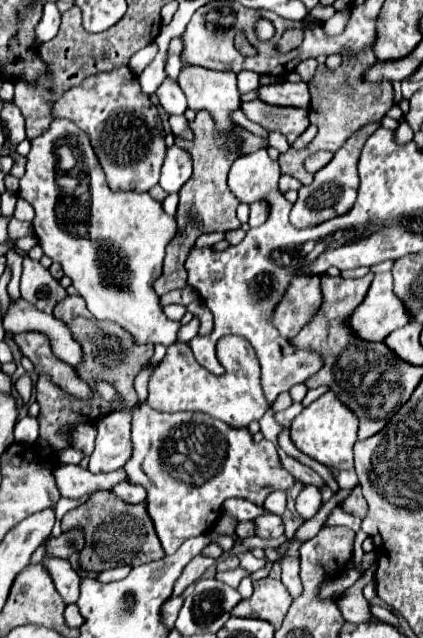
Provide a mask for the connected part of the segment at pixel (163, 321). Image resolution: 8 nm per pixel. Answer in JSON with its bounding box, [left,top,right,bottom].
[18,118,182,346]

